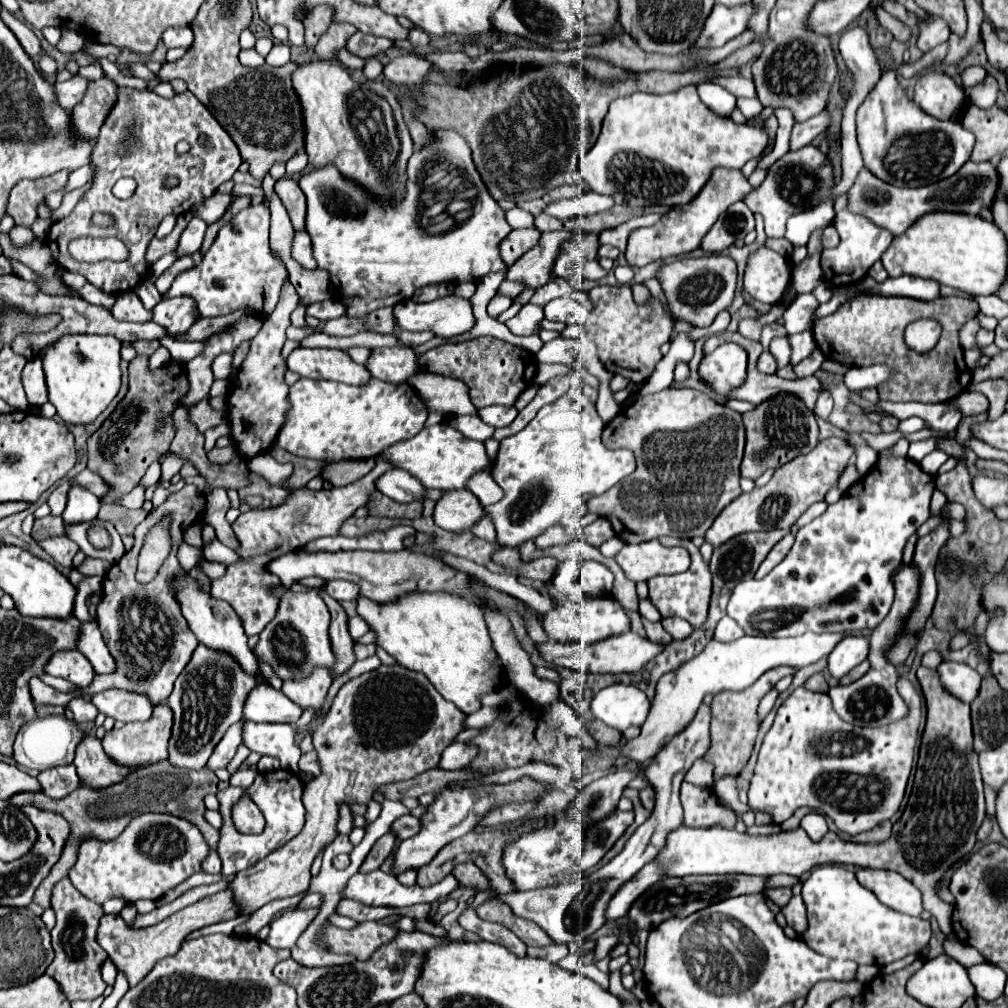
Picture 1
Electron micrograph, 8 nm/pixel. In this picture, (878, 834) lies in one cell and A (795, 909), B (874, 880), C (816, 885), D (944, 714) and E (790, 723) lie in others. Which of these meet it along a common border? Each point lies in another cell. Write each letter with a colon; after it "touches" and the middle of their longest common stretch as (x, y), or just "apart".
A: apart
B: apart
C: apart
D: touches (862, 843)
E: touches (859, 833)

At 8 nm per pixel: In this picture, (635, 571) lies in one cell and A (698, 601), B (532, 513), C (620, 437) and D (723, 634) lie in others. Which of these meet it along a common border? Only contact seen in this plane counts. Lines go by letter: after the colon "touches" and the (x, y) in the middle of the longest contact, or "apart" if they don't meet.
A: touches (673, 573)
B: apart
C: touches (641, 542)
D: apart

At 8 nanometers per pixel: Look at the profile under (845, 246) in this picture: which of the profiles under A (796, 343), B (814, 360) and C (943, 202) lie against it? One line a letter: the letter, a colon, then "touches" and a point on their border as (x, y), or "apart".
A: apart
B: apart
C: touches (867, 216)

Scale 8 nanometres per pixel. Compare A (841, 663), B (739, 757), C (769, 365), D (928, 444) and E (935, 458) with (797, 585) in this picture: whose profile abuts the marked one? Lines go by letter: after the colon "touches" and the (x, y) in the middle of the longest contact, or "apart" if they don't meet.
A: touches (856, 632)
B: apart
C: apart
D: touches (911, 459)
E: touches (925, 471)

